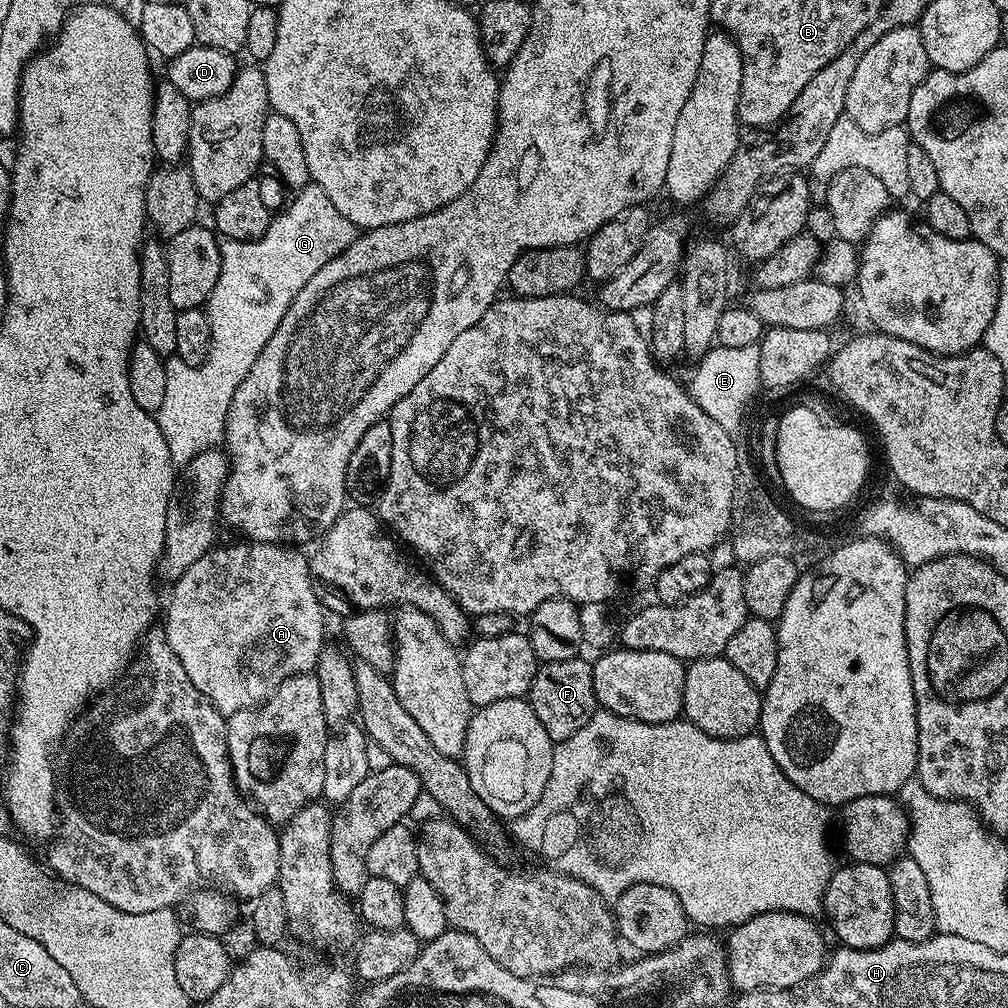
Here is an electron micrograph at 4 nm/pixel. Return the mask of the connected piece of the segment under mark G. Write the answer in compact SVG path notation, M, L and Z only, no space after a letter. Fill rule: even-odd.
M308 183L291 197L290 203L268 225L263 236L256 240L225 239L220 245L222 270L218 274L218 282L210 294L206 311L212 341L204 364L197 368L186 366L186 362L175 358L165 359L166 394L162 406L155 412L158 426L162 430L162 438L166 438L166 450L170 450L173 465L183 466L197 458L203 451L215 449L224 439L224 423L230 410L230 402L234 398L234 390L242 386L242 378L250 374L250 366L262 354L266 342L274 338L274 330L282 322L286 310L298 298L298 290L326 266L342 250L346 250L356 241L358 229L351 224L350 218L338 214L334 202L326 198L326 190L322 186Z

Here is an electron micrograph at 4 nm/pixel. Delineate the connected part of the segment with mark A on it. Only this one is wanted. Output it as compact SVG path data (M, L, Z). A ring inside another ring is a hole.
M240 542L244 544L232 544L229 548L220 548L220 546L213 546L206 554L203 554L202 558L198 559L198 562L194 563L194 566L190 566L188 570L180 578L178 578L171 585L172 597L166 600L166 608L168 604L168 617L164 620L164 629L162 629L162 634L167 640L170 650L178 658L178 662L182 666L182 670L188 676L188 681L194 685L197 690L200 691L201 696L216 709L217 712L221 714L231 714L233 712L241 712L247 708L258 708L264 703L268 697L273 696L278 690L278 686L282 686L282 682L286 682L286 678L291 676L297 676L303 672L312 672L315 669L318 658L320 657L320 651L326 647L326 640L324 640L324 612L326 613L325 605L322 603L321 597L318 595L317 585L314 583L311 572L308 571L308 561L309 557L307 555L303 556L299 551L301 550L296 546L285 546L280 542Z

